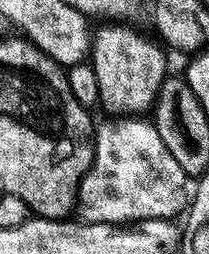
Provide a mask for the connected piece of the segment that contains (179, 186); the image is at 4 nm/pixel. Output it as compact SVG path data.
M108 117L105 123L97 122L94 127L96 156L92 159L90 169L80 183L76 192L75 210L85 223L133 223L143 219L170 219L176 215L183 216L190 202L190 176L174 161L170 149L162 145L158 137L155 122L144 120L144 117Z

